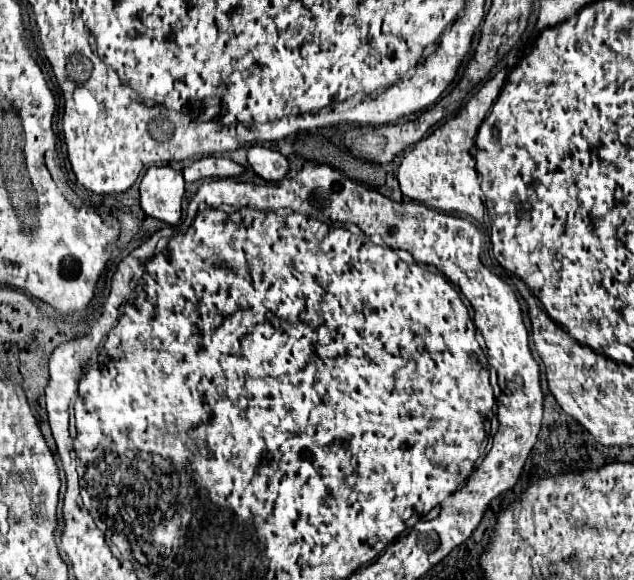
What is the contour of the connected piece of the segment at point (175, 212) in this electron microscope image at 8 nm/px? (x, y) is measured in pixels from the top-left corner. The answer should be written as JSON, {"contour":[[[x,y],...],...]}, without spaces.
{"contour":[[[151,167],[141,181],[141,209],[159,221],[175,225],[181,217],[185,179],[171,167]]]}

